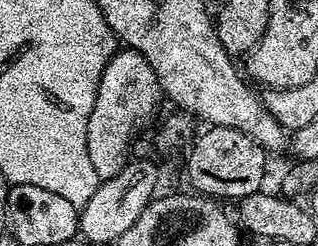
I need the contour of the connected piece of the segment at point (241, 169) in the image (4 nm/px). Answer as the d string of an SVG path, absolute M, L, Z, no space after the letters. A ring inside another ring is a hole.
M213 125L205 129L207 131L202 136L199 134L188 147L190 156L186 159L186 175L194 186L191 188L199 195L208 195L219 201L237 201L263 190L262 178L266 175L268 158L264 148L248 133L240 133L240 129Z

